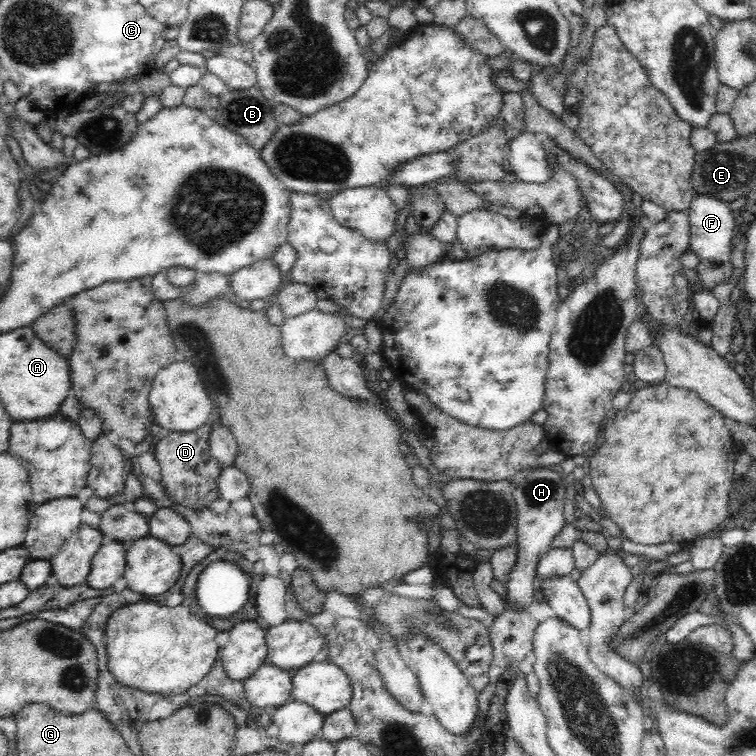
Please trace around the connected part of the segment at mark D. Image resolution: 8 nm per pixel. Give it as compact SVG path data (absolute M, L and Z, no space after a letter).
M211 422L192 432L171 432L158 441L154 449L156 460L162 467L162 485L171 501L199 509L219 497L217 486L223 466L209 453L208 437Z

